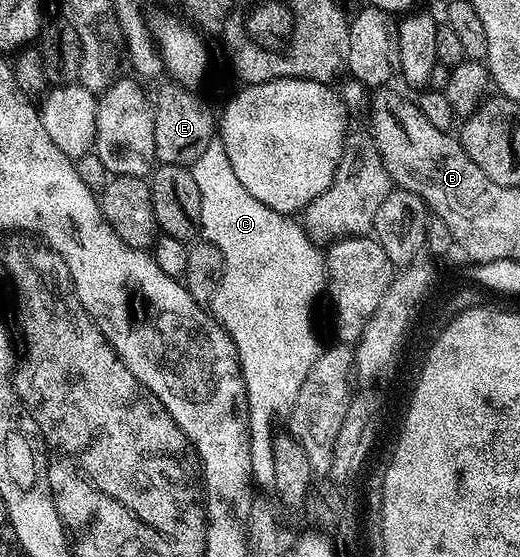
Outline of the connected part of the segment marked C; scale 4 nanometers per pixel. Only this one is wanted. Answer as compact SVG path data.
M211 140L209 146L205 146L201 158L190 165L190 170L193 182L197 182L197 190L201 190L199 228L202 239L215 244L217 250L221 250L223 259L223 277L219 279L217 290L209 301L209 311L233 338L239 369L243 371L251 431L251 479L256 489L271 490L275 486L271 424L277 412L290 413L297 398L297 390L301 390L301 382L305 382L305 374L309 374L313 362L317 362L319 357L321 343L315 337L311 311L327 287L327 261L315 241L308 238L298 219L265 206L265 202L257 202L257 198L253 198L253 194L241 186L237 174L233 174L233 166L229 166L229 154L225 154L222 140Z

